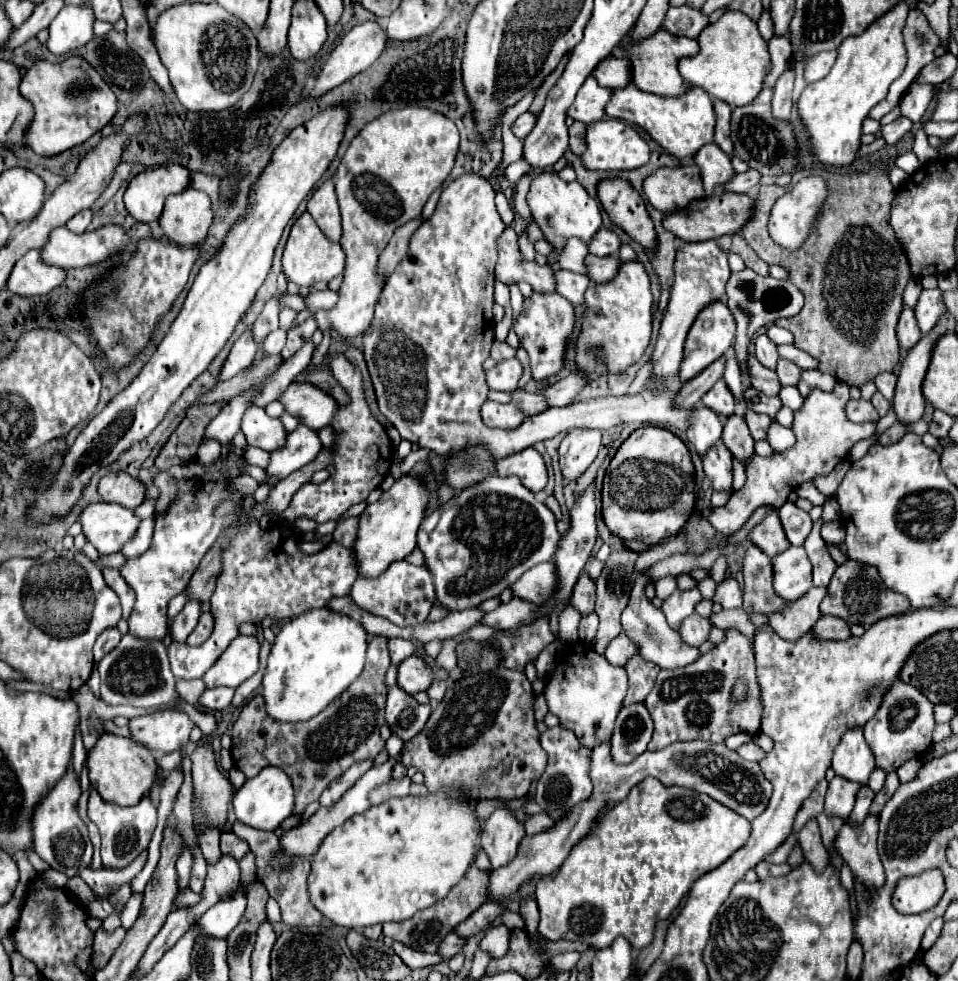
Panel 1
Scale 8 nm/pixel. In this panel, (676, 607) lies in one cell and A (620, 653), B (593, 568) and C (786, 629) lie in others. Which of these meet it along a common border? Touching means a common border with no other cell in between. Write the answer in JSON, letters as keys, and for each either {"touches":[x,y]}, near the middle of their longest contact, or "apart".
{"A":"apart","B":"apart","C":"apart"}

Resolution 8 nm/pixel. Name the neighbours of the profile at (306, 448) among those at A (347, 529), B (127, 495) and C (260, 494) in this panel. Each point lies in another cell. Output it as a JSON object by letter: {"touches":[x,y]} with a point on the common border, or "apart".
{"A":"apart","B":"apart","C":{"touches":[270,478]}}

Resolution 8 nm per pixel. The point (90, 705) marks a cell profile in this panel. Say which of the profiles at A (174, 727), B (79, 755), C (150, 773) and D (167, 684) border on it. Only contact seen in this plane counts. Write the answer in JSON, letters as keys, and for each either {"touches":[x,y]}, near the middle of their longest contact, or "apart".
{"A":{"touches":[138,715]},"B":{"touches":[82,739]},"C":{"touches":[96,741]},"D":{"touches":[120,704]}}

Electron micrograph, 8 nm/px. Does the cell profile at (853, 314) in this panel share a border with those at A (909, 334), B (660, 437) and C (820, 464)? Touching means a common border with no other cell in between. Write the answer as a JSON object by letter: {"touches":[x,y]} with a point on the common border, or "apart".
{"A":{"touches":[896,327]},"B":"apart","C":{"touches":[844,381]}}

